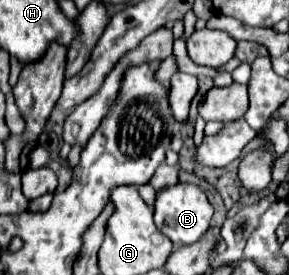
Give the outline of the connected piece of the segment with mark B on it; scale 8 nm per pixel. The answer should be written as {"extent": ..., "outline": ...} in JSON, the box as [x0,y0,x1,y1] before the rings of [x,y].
{"extent":[155,184,213,246],"outline":[[[175,184],[157,192],[155,198],[155,226],[175,244],[187,246],[195,244],[207,230],[213,216],[213,206],[209,204],[205,192],[195,184]]]}

